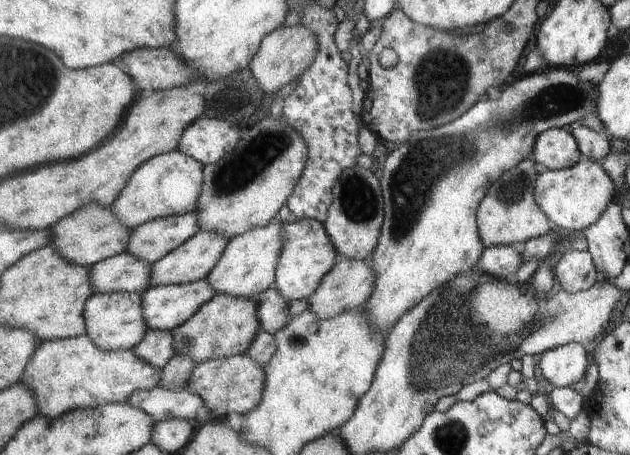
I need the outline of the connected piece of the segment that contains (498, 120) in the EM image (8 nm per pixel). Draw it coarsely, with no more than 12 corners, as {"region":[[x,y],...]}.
{"region":[[544,67],[377,170],[363,309],[386,336],[484,248],[487,188],[537,135],[595,111]]}

